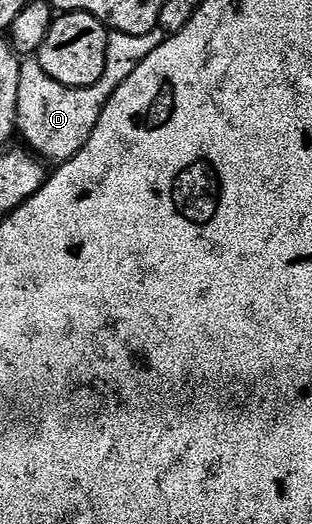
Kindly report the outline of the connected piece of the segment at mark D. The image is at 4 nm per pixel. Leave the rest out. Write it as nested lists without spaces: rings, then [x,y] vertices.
[[[162,29],[149,31],[149,35],[125,35],[124,33],[108,32],[107,58],[105,59],[105,71],[97,83],[93,83],[84,89],[74,89],[68,85],[57,83],[43,70],[37,59],[23,61],[21,67],[21,91],[17,91],[17,126],[18,136],[23,136],[22,144],[38,155],[44,162],[62,163],[68,161],[93,135],[93,127],[97,127],[97,119],[101,119],[101,111],[105,103],[137,71],[137,67],[165,39]]]

